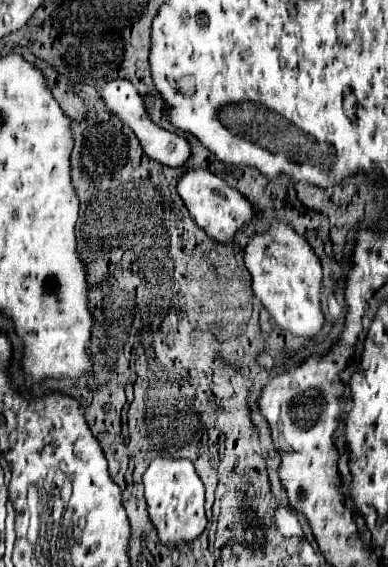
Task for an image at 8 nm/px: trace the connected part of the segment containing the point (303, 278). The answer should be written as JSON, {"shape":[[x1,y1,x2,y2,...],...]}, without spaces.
{"shape":[[275,224,263,234,255,234,245,250,245,266,253,276,253,292,269,314,269,322,283,332,297,338,315,338,323,324,325,314,321,308,323,270,317,254,295,234,289,224]]}

